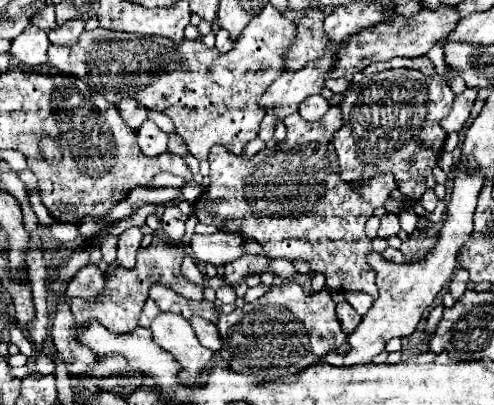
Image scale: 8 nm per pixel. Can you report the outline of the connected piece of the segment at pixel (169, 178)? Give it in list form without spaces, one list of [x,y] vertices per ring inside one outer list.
[[[164,172],[156,175],[151,182],[151,188],[181,188],[185,181],[180,176],[175,176],[171,173]]]

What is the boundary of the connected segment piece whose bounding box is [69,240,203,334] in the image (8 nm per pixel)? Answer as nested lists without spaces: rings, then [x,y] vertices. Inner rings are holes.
[[[165,240],[165,246],[157,246],[157,244],[151,244],[147,248],[139,248],[137,252],[137,264],[135,268],[117,268],[115,272],[111,274],[105,274],[105,290],[97,296],[97,300],[81,300],[81,298],[71,298],[71,312],[75,316],[75,320],[79,324],[87,324],[91,318],[99,320],[103,326],[107,326],[111,332],[131,332],[135,326],[137,326],[137,320],[139,320],[139,314],[141,314],[141,308],[147,300],[147,292],[149,292],[149,286],[153,282],[161,282],[173,290],[177,290],[177,294],[185,296],[187,300],[195,300],[195,302],[201,302],[203,300],[203,286],[195,286],[191,282],[187,282],[183,276],[181,276],[181,260],[183,260],[185,252],[181,250],[179,244],[167,244]]]

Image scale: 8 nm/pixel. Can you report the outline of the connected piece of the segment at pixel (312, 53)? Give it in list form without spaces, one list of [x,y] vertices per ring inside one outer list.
[[[309,8],[303,12],[297,24],[295,44],[291,44],[285,54],[285,70],[299,70],[305,64],[319,60],[323,56],[329,42],[323,30],[323,18],[323,12],[317,8]]]

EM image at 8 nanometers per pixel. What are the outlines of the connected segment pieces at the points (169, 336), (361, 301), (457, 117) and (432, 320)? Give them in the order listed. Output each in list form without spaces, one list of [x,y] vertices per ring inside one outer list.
[[[161,312],[151,324],[153,340],[181,364],[181,384],[191,386],[201,370],[211,368],[213,352],[201,346],[187,318],[173,312]]]
[[[345,292],[345,300],[361,314],[365,316],[365,312],[369,312],[369,308],[373,306],[373,298],[365,292]]]
[[[467,88],[463,94],[455,96],[455,102],[453,102],[453,108],[449,112],[449,116],[445,116],[441,120],[441,126],[447,130],[447,132],[459,132],[463,128],[463,124],[467,122],[469,114],[471,114],[471,108],[473,108],[473,102],[477,98],[477,90],[475,88]]]
[[[437,304],[437,306],[431,308],[431,312],[429,312],[429,316],[427,316],[427,322],[425,322],[425,324],[427,324],[427,328],[425,328],[427,332],[431,332],[431,334],[435,332],[435,326],[437,326],[439,320],[441,320],[441,312],[443,312],[443,306],[441,306],[441,304]]]

